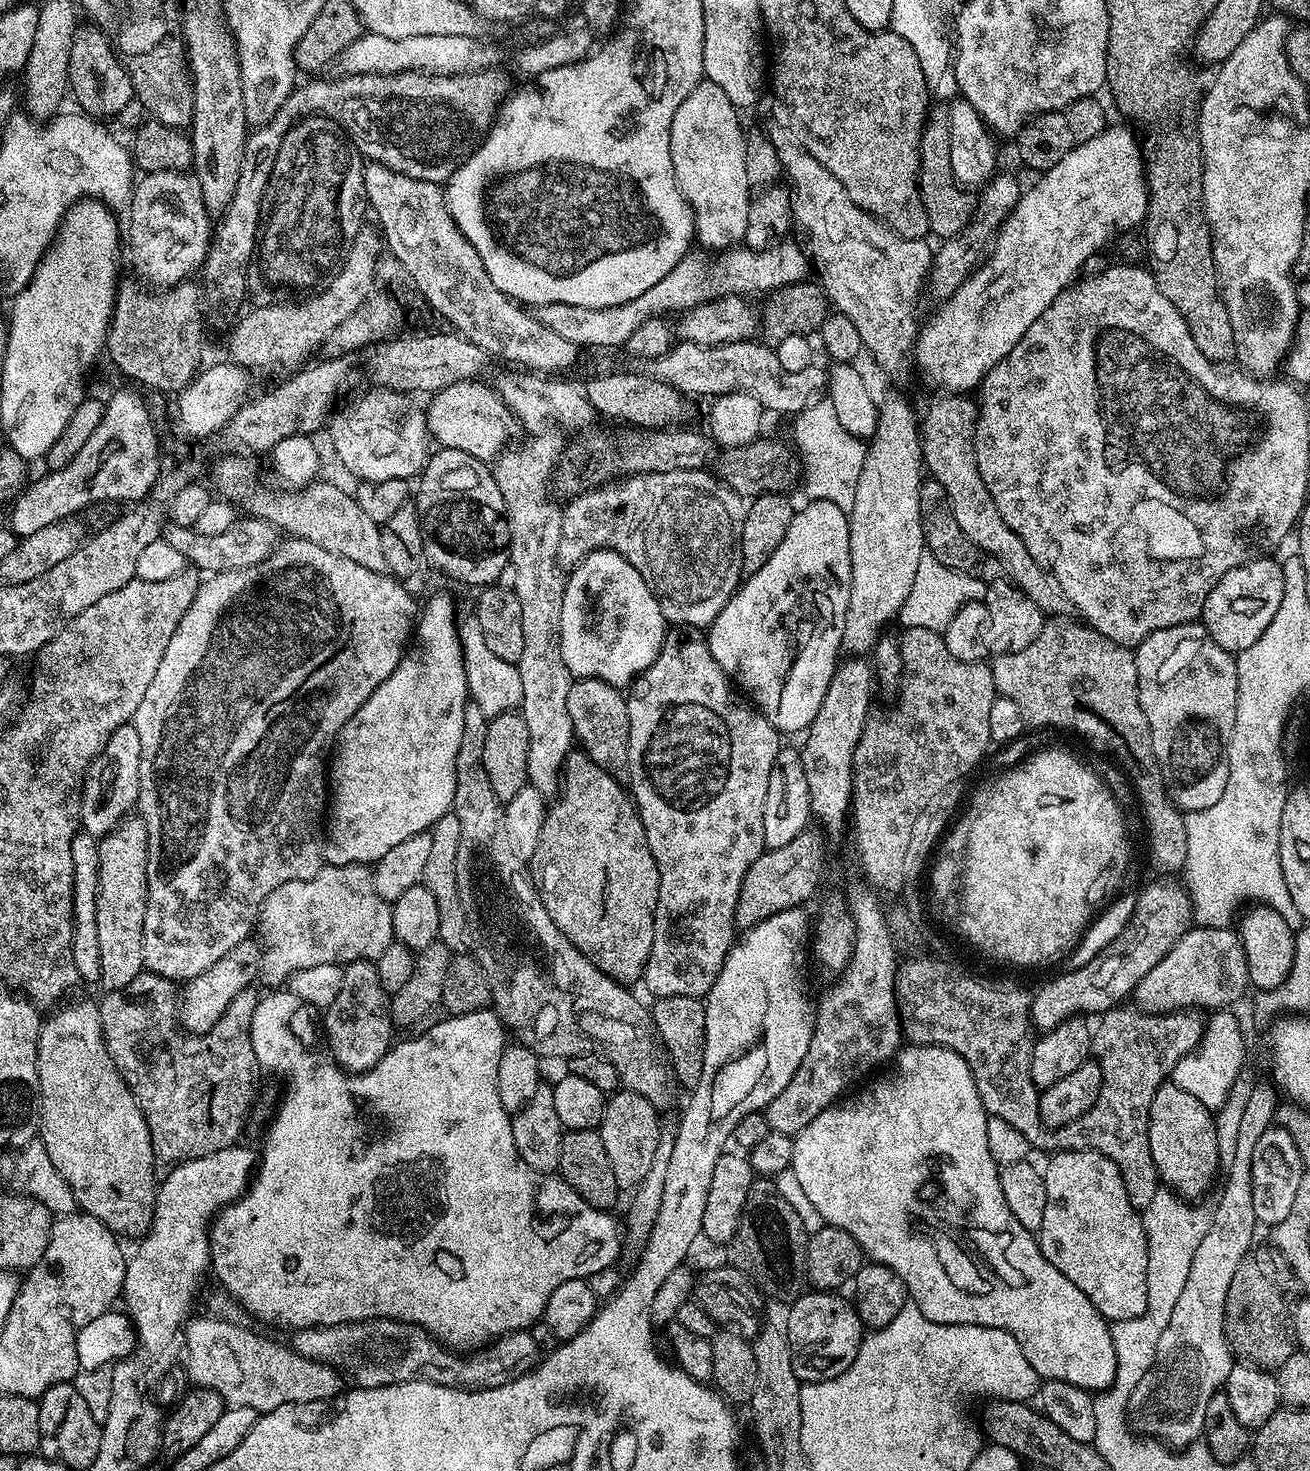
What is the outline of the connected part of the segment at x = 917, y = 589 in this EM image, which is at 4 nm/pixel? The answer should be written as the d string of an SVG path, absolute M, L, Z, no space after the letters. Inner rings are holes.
M925 554L918 562L918 571L914 573L914 586L910 586L910 595L902 606L898 617L899 623L904 628L925 628L940 632L966 606L966 602L983 600L988 593L988 584L981 577L972 575L967 570L961 570L951 564L938 562L938 558Z

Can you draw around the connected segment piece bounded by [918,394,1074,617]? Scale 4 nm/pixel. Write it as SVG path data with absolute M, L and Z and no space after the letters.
M944 394L941 397L919 417L920 445L924 451L927 475L942 482L950 510L954 510L954 518L962 530L964 540L987 556L993 556L997 565L1009 572L1007 575L1011 583L1022 589L1049 617L1072 616L1074 609L1070 598L1066 598L1066 594L1042 565L1030 558L1030 550L1022 546L1022 538L1018 538L1018 534L1014 534L1014 530L1002 522L1002 514L998 514L998 506L994 506L994 498L990 498L990 490L986 490L986 482L982 482L976 461L977 401L967 400L964 394Z

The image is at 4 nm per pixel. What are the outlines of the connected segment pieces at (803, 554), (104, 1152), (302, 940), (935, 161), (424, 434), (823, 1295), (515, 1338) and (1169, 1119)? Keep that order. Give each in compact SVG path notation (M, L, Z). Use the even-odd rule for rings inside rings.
M813 500L805 503L804 509L797 511L790 522L790 530L786 530L786 538L778 545L778 550L770 554L770 562L762 566L762 570L751 573L737 588L731 598L726 602L718 618L707 629L708 645L714 662L718 662L729 680L735 682L746 693L747 699L766 717L776 731L781 734L787 732L803 733L814 722L818 714L818 706L822 706L822 698L826 698L826 690L830 686L830 678L836 673L838 657L841 655L842 634L846 626L846 610L850 606L850 574L852 573L852 559L850 558L850 530L848 529L848 514L835 505L834 502Z
M76 1000L73 1004L67 1004L57 1007L49 1015L53 1016L49 1020L47 1017L40 1025L36 1047L40 1079L38 1138L46 1146L46 1154L50 1154L54 1170L66 1178L79 1211L98 1218L117 1237L140 1238L152 1225L158 1187L158 1176L152 1173L154 1157L148 1120L110 1058L100 1025L99 1003Z
M330 864L309 880L287 880L279 884L264 899L260 908L258 936L262 941L260 957L260 976L268 986L280 986L290 979L298 970L323 964L345 965L355 960L377 960L394 943L392 931L392 905L376 893L372 882L373 869L366 864Z
M933 107L924 121L920 139L920 197L926 206L926 218L931 235L939 238L956 236L972 221L974 196L956 183L954 170L950 164L950 122L948 109Z
M379 386L373 387L373 392L368 392L356 405L353 406L349 412L337 411L335 415L331 417L330 423L327 425L326 433L332 439L332 448L336 451L336 456L340 459L340 464L349 472L350 475L356 476L357 481L361 480L373 480L374 482L383 482L385 478L402 478L403 480L408 480L409 478L416 478L423 473L425 464L428 463L428 458L430 455L430 437L428 434L428 417L426 415L425 409L420 408L415 404L413 397L406 392L393 392L391 388L382 388Z
M808 1290L791 1301L786 1335L794 1362L794 1374L806 1384L838 1378L858 1358L866 1329L855 1307L836 1292Z
M366 1320L363 1324L336 1324L333 1328L301 1328L293 1336L296 1337L290 1340L291 1347L301 1356L332 1365L347 1379L349 1376L351 1383L358 1388L381 1388L415 1380L445 1384L447 1388L497 1388L532 1371L542 1356L528 1330L499 1336L491 1344L463 1354L433 1340L428 1332L400 1320Z
M1166 1082L1154 1094L1154 1102L1150 1102L1148 1133L1154 1166L1161 1181L1169 1189L1189 1202L1196 1202L1199 1196L1204 1196L1211 1190L1212 1183L1216 1180L1216 1171L1219 1168L1221 1171L1222 1168L1213 1109L1202 1106L1198 1098L1186 1094L1186 1090L1182 1090L1177 1084Z

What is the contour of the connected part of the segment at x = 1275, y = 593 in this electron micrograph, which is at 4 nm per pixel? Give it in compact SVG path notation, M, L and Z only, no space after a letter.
M1261 558L1239 564L1234 570L1222 574L1222 578L1218 578L1218 586L1206 594L1200 620L1210 638L1214 638L1218 646L1230 653L1254 646L1254 642L1262 638L1266 626L1270 626L1274 614L1278 614L1284 594L1284 570L1279 559L1272 559L1276 558Z

